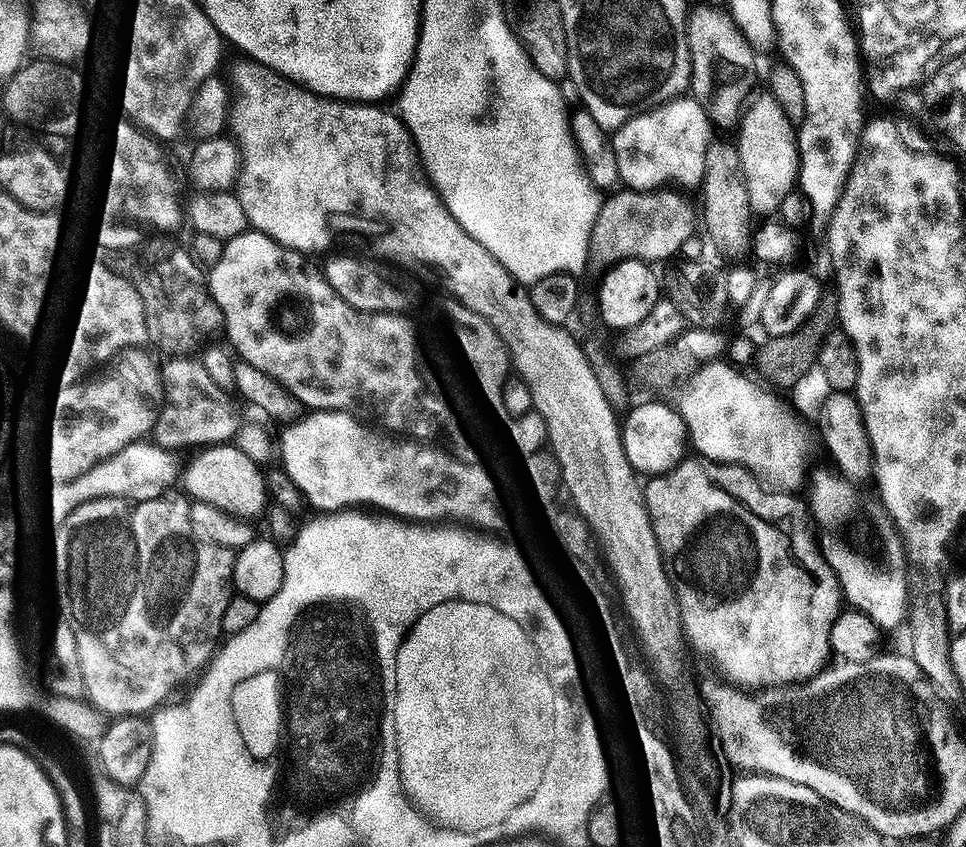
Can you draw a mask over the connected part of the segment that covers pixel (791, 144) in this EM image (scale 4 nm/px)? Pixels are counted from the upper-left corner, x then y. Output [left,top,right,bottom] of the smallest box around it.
[734,91,800,218]

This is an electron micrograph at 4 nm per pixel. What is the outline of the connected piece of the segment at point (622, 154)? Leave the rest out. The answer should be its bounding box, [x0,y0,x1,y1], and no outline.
[610,94,712,192]

